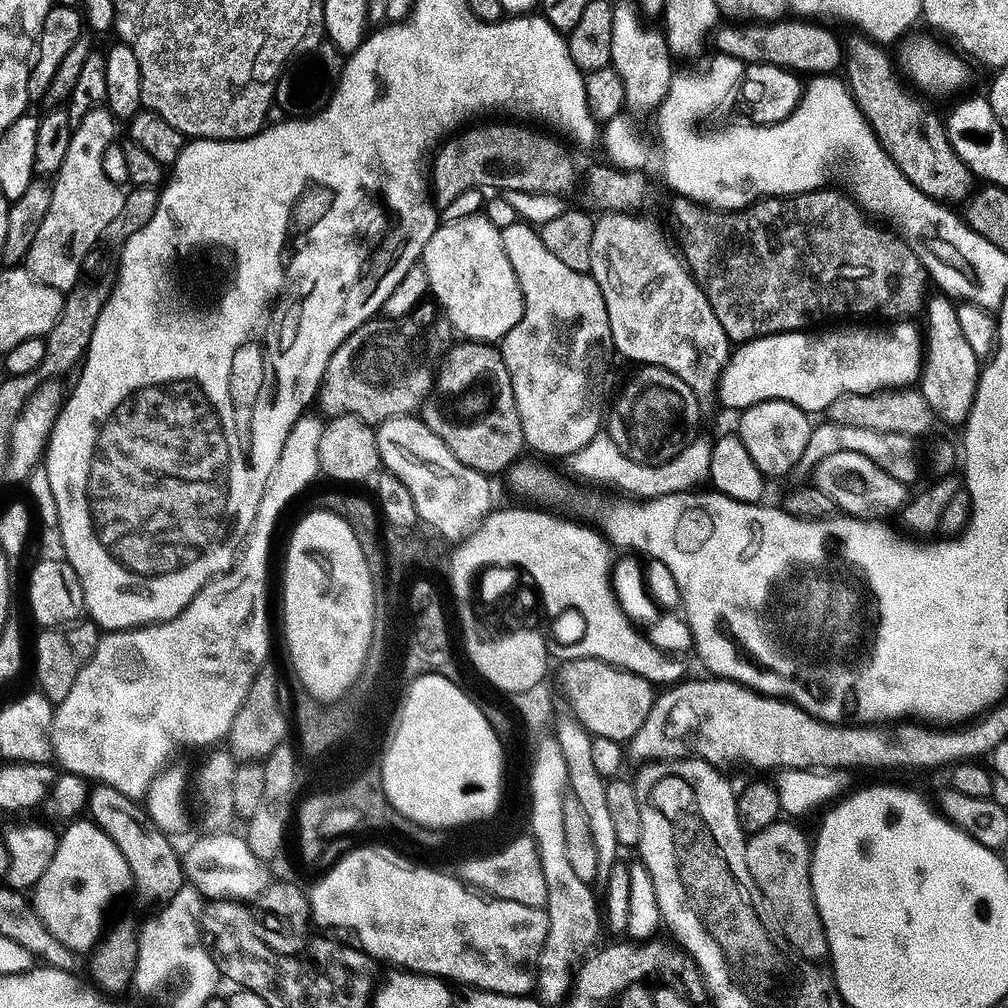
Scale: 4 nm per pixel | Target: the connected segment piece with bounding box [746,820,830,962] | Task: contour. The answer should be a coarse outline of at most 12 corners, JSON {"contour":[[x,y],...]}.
{"contour":[[779,820],[751,835],[746,864],[779,931],[827,961],[812,844]]}

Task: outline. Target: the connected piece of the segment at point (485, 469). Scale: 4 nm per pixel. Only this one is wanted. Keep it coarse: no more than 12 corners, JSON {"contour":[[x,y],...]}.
{"contour":[[503,351],[448,353],[424,424],[462,466],[505,475],[526,445]]}

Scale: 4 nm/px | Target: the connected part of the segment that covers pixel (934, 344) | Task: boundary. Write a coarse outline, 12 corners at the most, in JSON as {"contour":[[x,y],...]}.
{"contour":[[933,295],[918,391],[937,421],[964,426],[982,360],[957,305]]}

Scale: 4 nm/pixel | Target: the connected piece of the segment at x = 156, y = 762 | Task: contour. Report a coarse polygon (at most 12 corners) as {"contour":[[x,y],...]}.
{"contour":[[290,430],[232,571],[101,635],[52,717],[65,773],[140,802],[227,741],[269,663],[280,515],[321,475]]}

